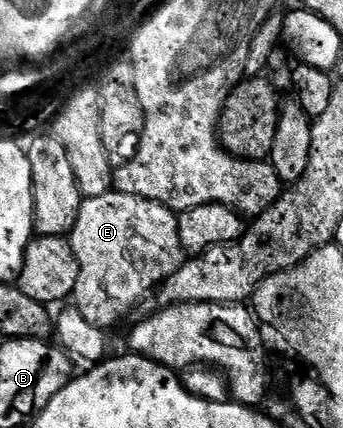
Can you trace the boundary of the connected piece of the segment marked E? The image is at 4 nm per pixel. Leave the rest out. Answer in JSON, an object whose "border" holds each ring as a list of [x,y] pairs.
{"border":[[[110,192],[82,201],[71,235],[75,260],[79,264],[79,280],[73,289],[71,302],[79,312],[83,312],[87,321],[102,328],[110,328],[136,302],[148,294],[150,297],[177,270],[183,261],[177,220],[178,215],[169,207],[130,194]]]}

